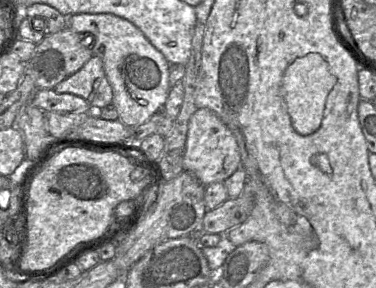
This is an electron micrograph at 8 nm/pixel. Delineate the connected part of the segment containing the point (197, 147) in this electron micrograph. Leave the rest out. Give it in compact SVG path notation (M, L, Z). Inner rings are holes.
M200 108L190 118L183 159L184 171L192 173L204 186L224 182L241 166L241 153L232 131L210 109Z

